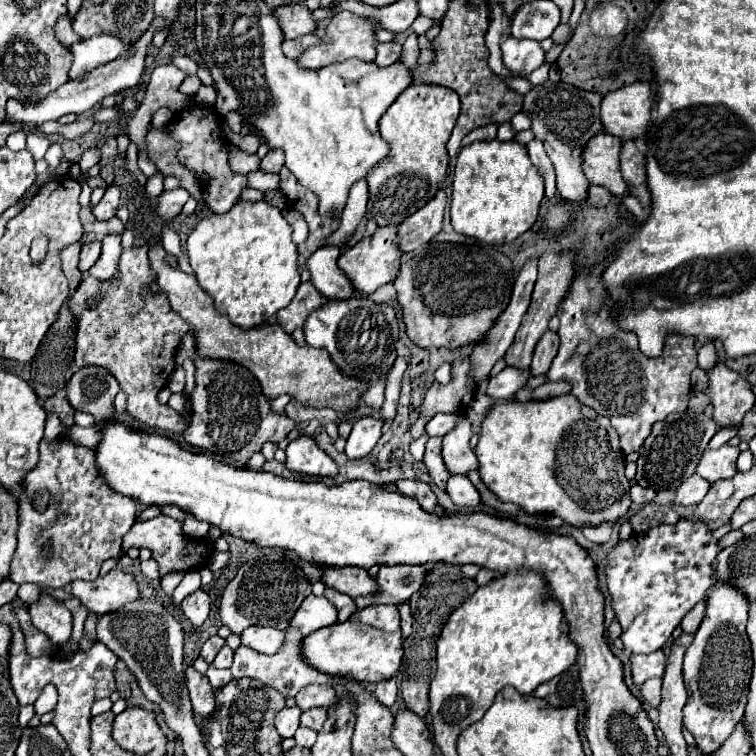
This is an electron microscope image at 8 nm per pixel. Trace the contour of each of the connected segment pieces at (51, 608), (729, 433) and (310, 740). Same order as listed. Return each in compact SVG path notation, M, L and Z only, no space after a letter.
M41 594L41 598L29 606L29 614L33 626L41 630L53 646L61 646L71 638L71 612L49 594Z
M719 428L717 430L717 434L711 438L711 442L709 442L709 448L711 450L717 450L717 448L721 448L729 438L733 438L737 434L737 428Z
M299 728L295 732L295 740L299 746L305 746L305 748L311 748L315 744L315 738L317 738L317 732L313 732L311 728Z

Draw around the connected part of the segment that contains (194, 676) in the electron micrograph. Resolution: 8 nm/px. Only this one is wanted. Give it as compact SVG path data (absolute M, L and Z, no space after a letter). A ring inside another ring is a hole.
M193 666L187 668L187 688L189 688L189 698L193 704L195 718L203 720L217 710L215 692L213 692L207 676L201 676L199 672L195 672Z

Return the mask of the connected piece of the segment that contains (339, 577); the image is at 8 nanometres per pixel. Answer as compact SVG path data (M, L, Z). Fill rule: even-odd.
M325 566L323 574L321 574L321 582L327 588L337 588L339 592L357 598L357 596L365 596L377 590L375 580L367 574L367 570L357 568L357 566Z

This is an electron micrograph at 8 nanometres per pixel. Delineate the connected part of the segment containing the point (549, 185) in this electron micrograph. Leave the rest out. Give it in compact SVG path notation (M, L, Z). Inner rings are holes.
M531 140L527 144L529 150L529 158L533 162L533 166L539 170L541 178L545 180L545 196L553 198L555 196L555 172L553 172L553 164L545 154L545 148L541 144L541 140Z

